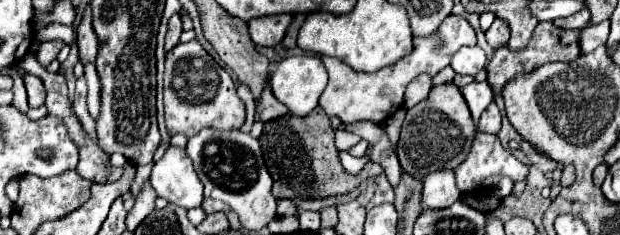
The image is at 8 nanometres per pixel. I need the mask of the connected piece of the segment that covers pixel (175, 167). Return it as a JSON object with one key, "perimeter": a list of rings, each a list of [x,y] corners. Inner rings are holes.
{"perimeter":[[[167,148],[165,156],[151,170],[151,186],[157,196],[183,208],[197,208],[203,202],[203,184],[185,148]]]}

